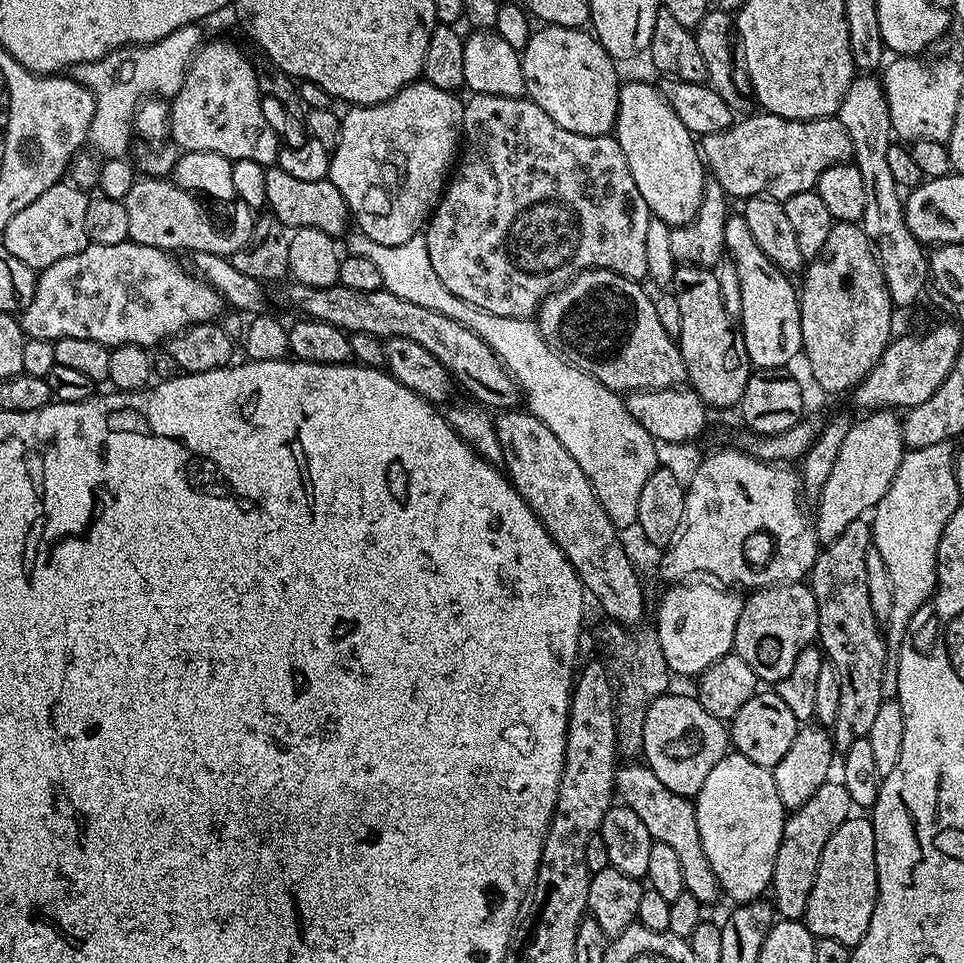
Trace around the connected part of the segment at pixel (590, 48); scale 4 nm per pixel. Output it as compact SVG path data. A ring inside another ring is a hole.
M544 24L533 31L520 61L527 99L546 110L546 114L550 114L550 118L554 118L562 130L574 130L574 134L587 136L606 136L615 129L622 77L616 73L617 61L613 60L591 31Z

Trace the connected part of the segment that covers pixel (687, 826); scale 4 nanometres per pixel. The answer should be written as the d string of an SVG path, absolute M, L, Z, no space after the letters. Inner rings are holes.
M624 763L616 769L615 795L626 807L634 810L638 818L642 818L642 823L646 826L646 830L650 830L655 843L673 848L678 863L682 865L682 882L685 892L692 894L703 906L709 906L716 899L721 899L720 883L714 874L714 869L710 866L710 858L706 858L706 850L702 850L695 803L689 797L674 794L674 790L666 790L666 786L658 782L658 777L648 769L647 764Z

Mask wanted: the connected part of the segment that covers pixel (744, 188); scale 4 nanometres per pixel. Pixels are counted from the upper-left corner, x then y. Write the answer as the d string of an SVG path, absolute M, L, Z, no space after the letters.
M759 115L741 124L740 121L733 123L724 132L701 137L700 149L705 165L729 197L769 196L783 202L799 192L813 191L822 170L852 160L850 134L846 134L846 126L842 126L838 118L824 116L820 120L782 120L779 116Z

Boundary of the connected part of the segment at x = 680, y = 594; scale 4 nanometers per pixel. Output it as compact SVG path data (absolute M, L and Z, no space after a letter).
M676 582L669 587L672 589L660 600L654 631L669 673L699 678L706 669L733 651L734 630L738 626L738 614L742 614L745 597L739 591L712 582L692 583L696 582Z

